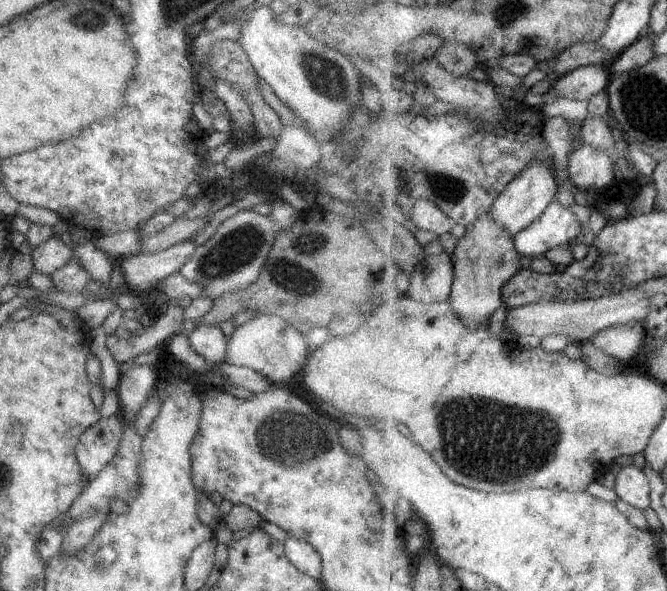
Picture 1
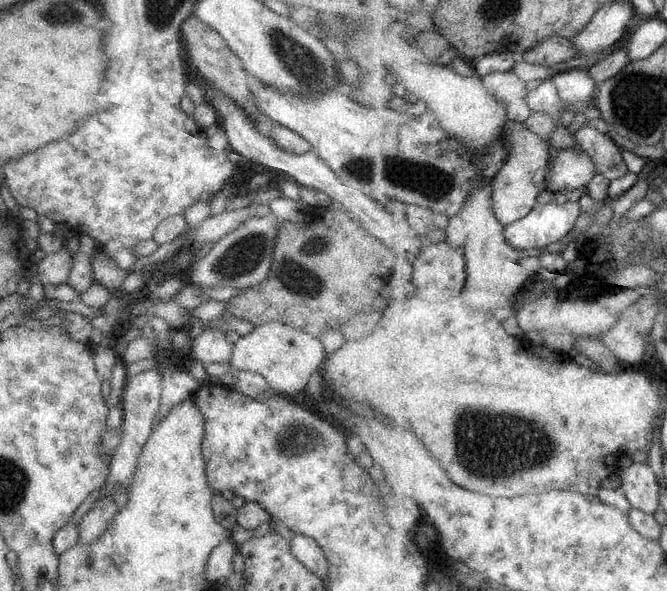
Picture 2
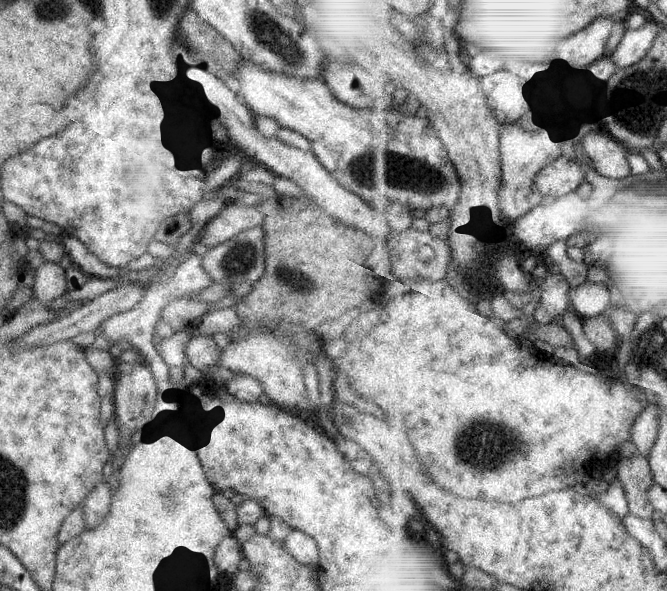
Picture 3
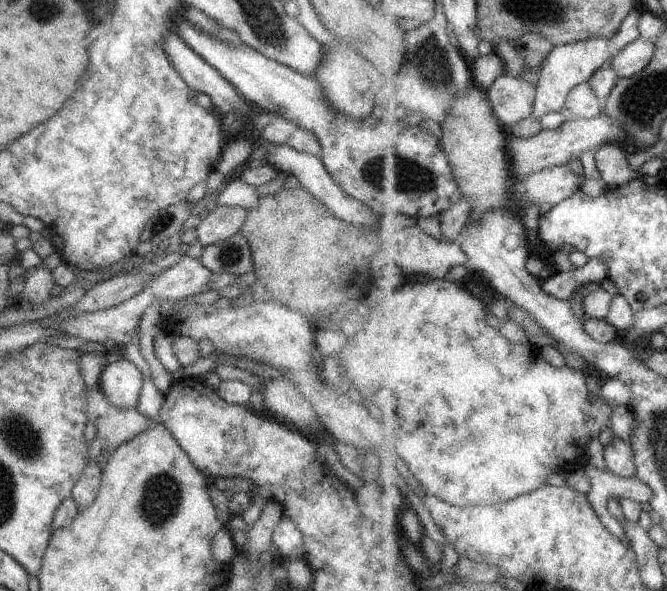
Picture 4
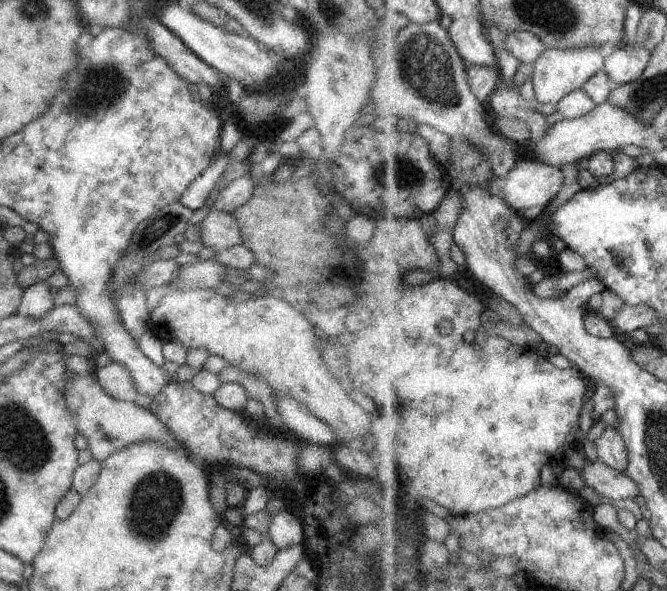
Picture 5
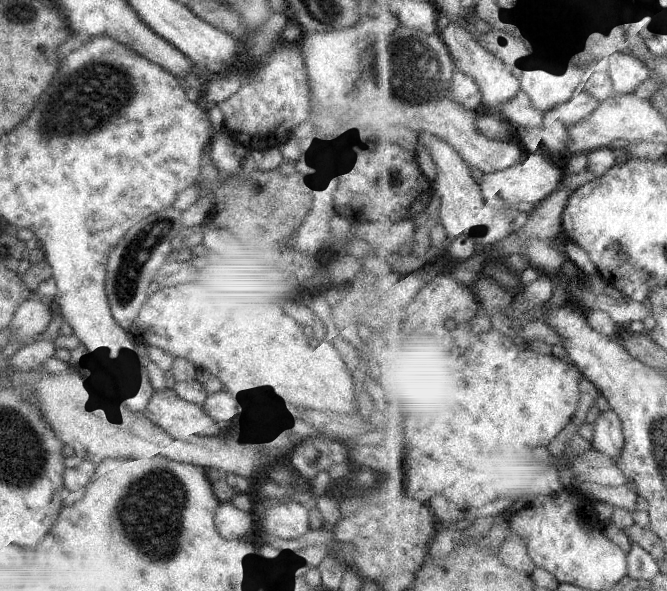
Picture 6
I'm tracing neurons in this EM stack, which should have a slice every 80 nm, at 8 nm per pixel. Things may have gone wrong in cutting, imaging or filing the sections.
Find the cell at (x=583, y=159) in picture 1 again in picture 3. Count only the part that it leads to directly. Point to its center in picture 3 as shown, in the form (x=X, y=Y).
(x=563, y=177)

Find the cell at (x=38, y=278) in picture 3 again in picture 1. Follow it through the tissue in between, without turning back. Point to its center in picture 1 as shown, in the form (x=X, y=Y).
(x=47, y=258)

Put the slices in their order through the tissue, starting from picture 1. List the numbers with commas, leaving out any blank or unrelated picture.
1, 2, 3, 4, 5, 6

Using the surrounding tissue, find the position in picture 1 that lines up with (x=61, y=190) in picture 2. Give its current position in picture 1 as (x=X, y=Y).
(x=51, y=187)

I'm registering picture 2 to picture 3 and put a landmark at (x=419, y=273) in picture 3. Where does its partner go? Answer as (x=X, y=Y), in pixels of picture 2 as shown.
(x=438, y=280)

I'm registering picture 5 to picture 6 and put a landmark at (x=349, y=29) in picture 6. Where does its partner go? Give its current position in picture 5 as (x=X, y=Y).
(x=355, y=24)

